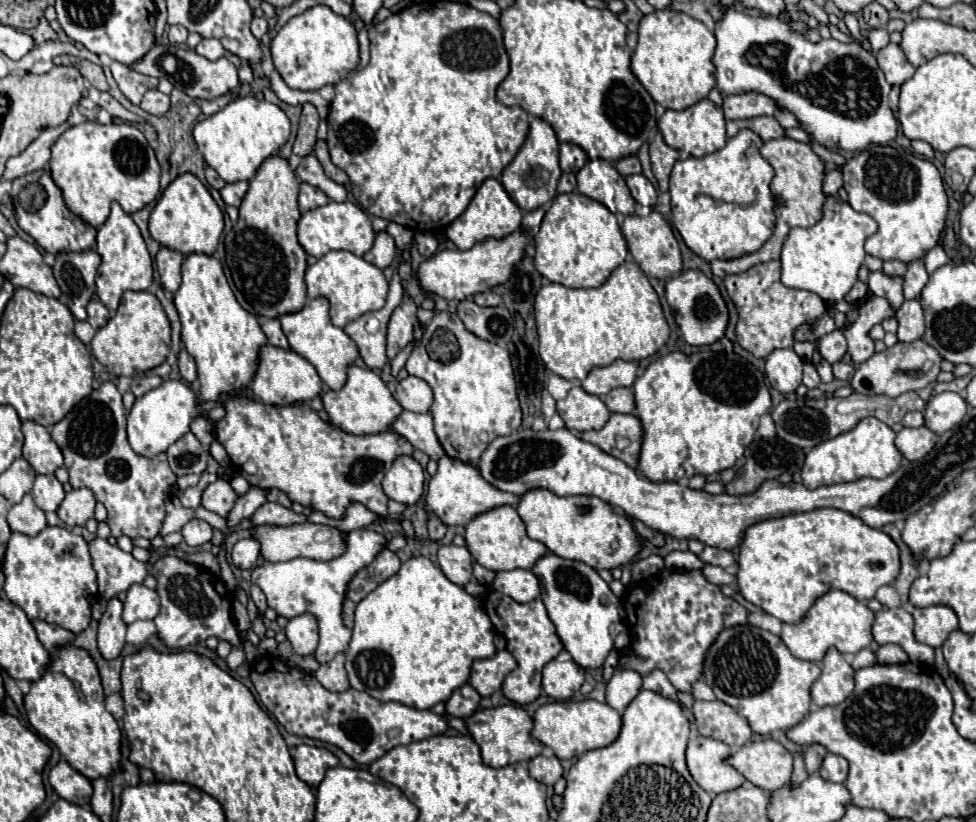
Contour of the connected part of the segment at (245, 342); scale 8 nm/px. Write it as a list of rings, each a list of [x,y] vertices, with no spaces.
[[[190,253],[182,263],[182,285],[174,293],[174,305],[182,323],[182,343],[186,351],[194,357],[198,365],[198,381],[200,395],[204,401],[216,401],[220,393],[232,393],[236,387],[248,385],[252,381],[252,371],[256,371],[256,351],[266,343],[266,335],[262,333],[258,319],[240,307],[236,301],[228,279],[222,271],[222,263],[204,253]]]

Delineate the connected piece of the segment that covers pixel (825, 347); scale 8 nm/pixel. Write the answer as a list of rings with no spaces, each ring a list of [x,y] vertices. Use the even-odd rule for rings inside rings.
[[[836,329],[836,331],[826,333],[824,337],[820,337],[816,341],[816,349],[820,351],[822,359],[826,359],[830,363],[836,363],[846,353],[846,337],[844,337],[844,333],[840,329]]]

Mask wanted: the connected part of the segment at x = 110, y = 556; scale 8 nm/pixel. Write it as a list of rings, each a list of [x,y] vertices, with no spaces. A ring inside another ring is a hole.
[[[100,537],[90,543],[90,555],[104,599],[120,595],[132,583],[142,583],[150,573],[148,563],[136,561],[132,553],[124,553],[120,547],[110,545],[106,539]]]

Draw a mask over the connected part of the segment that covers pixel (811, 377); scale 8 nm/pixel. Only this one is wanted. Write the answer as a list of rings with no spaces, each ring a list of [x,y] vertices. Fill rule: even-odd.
[[[804,363],[804,385],[808,389],[814,389],[820,385],[820,375],[812,363]]]

